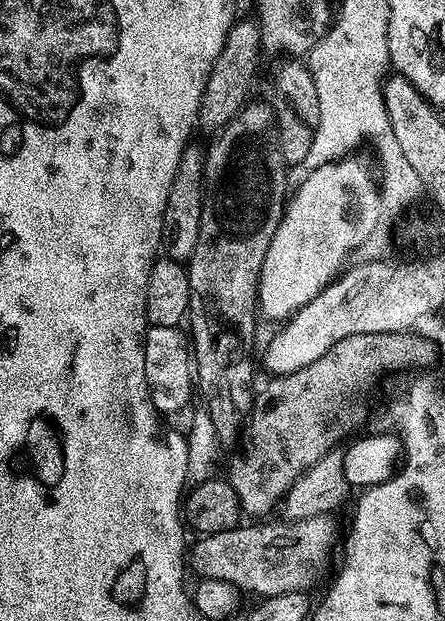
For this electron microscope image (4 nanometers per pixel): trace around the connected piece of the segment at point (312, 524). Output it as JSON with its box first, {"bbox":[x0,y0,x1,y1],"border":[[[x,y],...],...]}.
{"bbox":[189,515,337,599],"border":[[[324,515],[321,517],[310,517],[304,521],[290,521],[288,523],[278,523],[279,525],[263,525],[267,523],[247,523],[251,525],[246,525],[246,523],[240,524],[238,527],[231,530],[223,530],[217,534],[209,534],[207,536],[200,536],[198,538],[199,542],[195,546],[190,546],[189,549],[189,569],[196,573],[196,578],[208,581],[209,579],[217,579],[221,583],[227,583],[234,587],[234,589],[239,590],[240,594],[247,595],[247,593],[252,593],[255,599],[262,599],[264,597],[276,597],[277,595],[285,595],[286,593],[297,593],[306,590],[306,577],[308,573],[313,575],[322,571],[327,565],[327,560],[331,557],[331,548],[336,548],[337,537],[335,541],[335,525],[331,522],[332,518],[330,516]]]}

